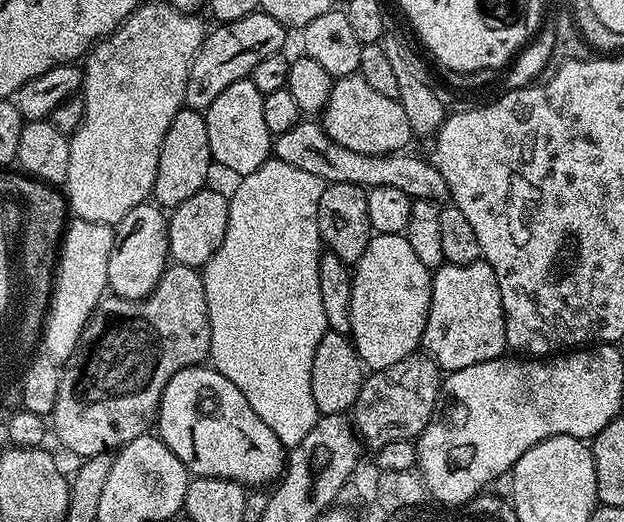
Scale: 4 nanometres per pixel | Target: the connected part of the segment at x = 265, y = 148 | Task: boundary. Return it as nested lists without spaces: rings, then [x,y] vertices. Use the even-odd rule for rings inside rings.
[[[251,79],[230,83],[204,113],[206,132],[210,135],[212,160],[217,166],[235,175],[253,173],[270,160],[274,153],[274,135],[266,131],[266,115],[262,112],[264,94],[254,87]]]

